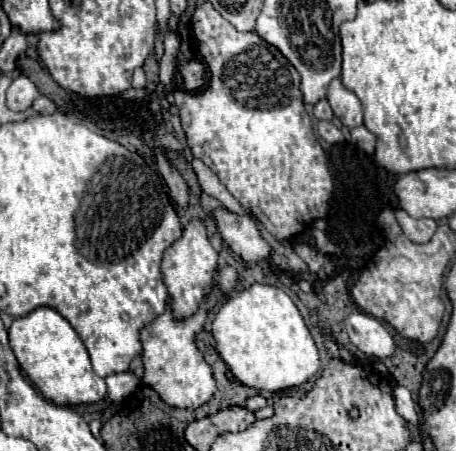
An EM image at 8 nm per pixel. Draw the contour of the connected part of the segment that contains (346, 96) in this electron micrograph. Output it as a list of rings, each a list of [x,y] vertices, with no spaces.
[[[340,78],[332,80],[328,86],[328,102],[334,110],[334,116],[340,118],[340,122],[348,128],[362,126],[362,104],[358,96],[350,90],[346,90],[340,82]]]

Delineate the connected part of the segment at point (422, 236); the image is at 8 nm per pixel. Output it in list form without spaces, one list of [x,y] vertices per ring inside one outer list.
[[[396,210],[396,218],[398,218],[398,224],[402,226],[404,234],[412,240],[412,242],[418,242],[418,244],[424,244],[432,238],[432,234],[436,232],[438,224],[430,218],[412,218],[408,216],[404,210]]]

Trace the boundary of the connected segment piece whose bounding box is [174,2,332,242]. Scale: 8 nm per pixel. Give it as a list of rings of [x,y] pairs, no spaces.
[[[210,2],[196,8],[190,24],[196,52],[208,68],[208,84],[204,88],[174,92],[192,156],[200,158],[276,240],[290,240],[304,224],[326,217],[332,194],[328,160],[312,132],[312,120],[302,102],[300,76],[276,46],[262,40],[256,32],[238,32]]]

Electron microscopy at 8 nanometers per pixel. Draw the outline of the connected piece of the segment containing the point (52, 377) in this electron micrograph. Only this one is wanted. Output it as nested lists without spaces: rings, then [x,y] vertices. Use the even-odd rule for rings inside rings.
[[[42,306],[16,318],[8,330],[8,338],[22,372],[44,394],[44,398],[60,406],[94,404],[106,398],[104,378],[94,374],[88,352],[76,330],[54,308]]]

